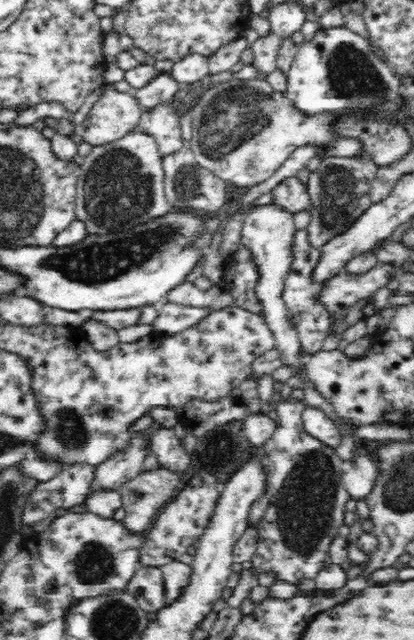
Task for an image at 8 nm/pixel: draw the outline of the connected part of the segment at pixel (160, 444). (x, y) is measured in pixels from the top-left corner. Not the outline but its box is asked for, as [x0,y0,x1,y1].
[150,428,190,473]

